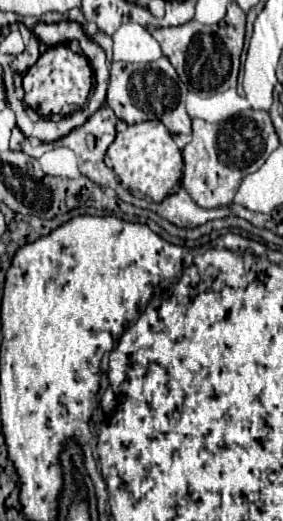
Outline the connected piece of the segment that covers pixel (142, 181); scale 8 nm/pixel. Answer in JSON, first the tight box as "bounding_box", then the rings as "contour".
{"bounding_box":[106,120,182,202],"contour":[[[160,120],[140,122],[128,126],[128,130],[120,132],[112,146],[106,152],[106,166],[112,168],[120,180],[120,184],[132,192],[140,192],[152,202],[162,202],[174,184],[182,178],[182,154],[172,140],[170,132]]]}

